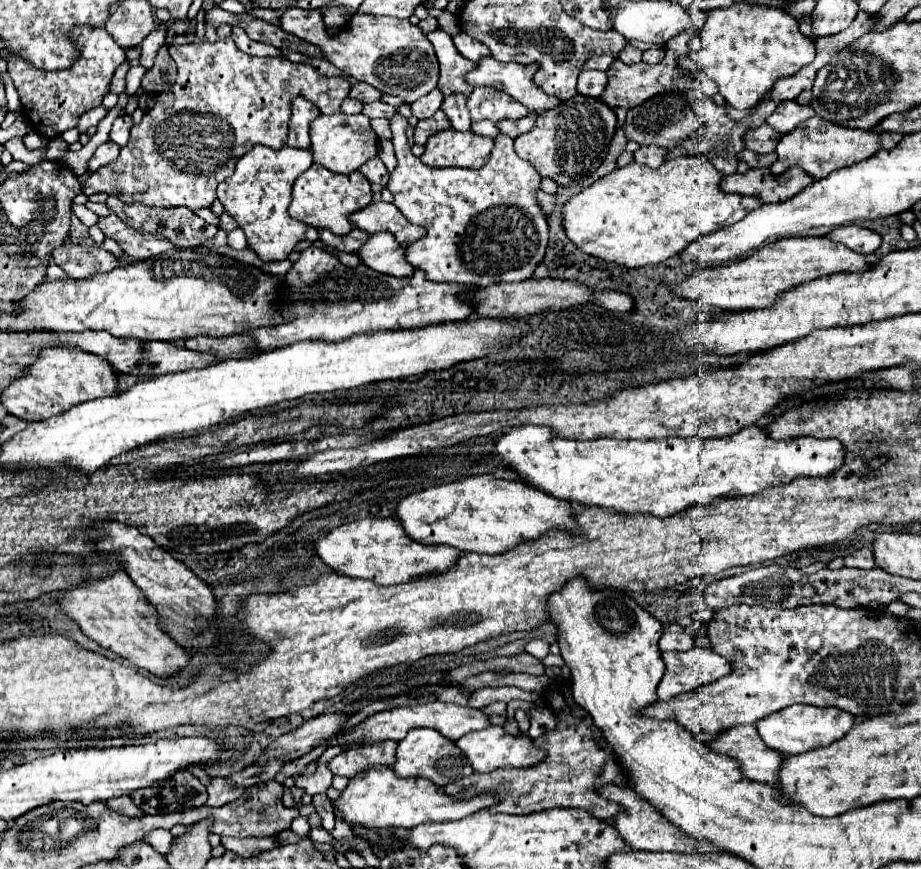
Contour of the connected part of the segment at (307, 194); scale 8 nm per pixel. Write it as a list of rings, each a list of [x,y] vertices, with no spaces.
[[[312,164],[294,182],[288,214],[300,222],[306,222],[308,226],[326,228],[336,236],[346,236],[354,228],[352,222],[348,220],[348,216],[366,208],[370,202],[372,202],[370,182],[362,174],[354,172],[348,176],[342,176],[342,174],[332,174],[330,170],[326,170],[320,164]]]

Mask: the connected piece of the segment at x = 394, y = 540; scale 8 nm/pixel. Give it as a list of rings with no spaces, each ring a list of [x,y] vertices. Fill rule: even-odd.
[[[364,518],[332,530],[316,542],[318,556],[334,570],[350,578],[366,578],[380,586],[404,584],[416,576],[436,576],[448,572],[460,558],[460,550],[450,546],[418,544],[404,532],[396,518]]]

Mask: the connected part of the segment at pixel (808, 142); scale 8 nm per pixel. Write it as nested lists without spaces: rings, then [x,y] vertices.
[[[814,116],[780,138],[778,148],[776,148],[778,160],[770,166],[770,170],[772,170],[772,174],[782,174],[790,166],[800,166],[802,170],[812,174],[816,180],[820,180],[820,178],[826,178],[828,174],[832,174],[834,170],[840,170],[858,160],[870,158],[872,154],[882,150],[886,144],[890,144],[890,138],[892,136],[888,132],[878,134],[876,130],[852,130],[852,128],[836,126],[824,118]]]

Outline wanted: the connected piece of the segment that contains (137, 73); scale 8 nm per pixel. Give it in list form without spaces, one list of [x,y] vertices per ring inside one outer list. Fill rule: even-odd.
[[[132,66],[128,70],[128,86],[126,86],[126,94],[128,96],[134,96],[136,94],[136,90],[140,88],[140,80],[142,80],[144,74],[146,74],[144,66]]]

